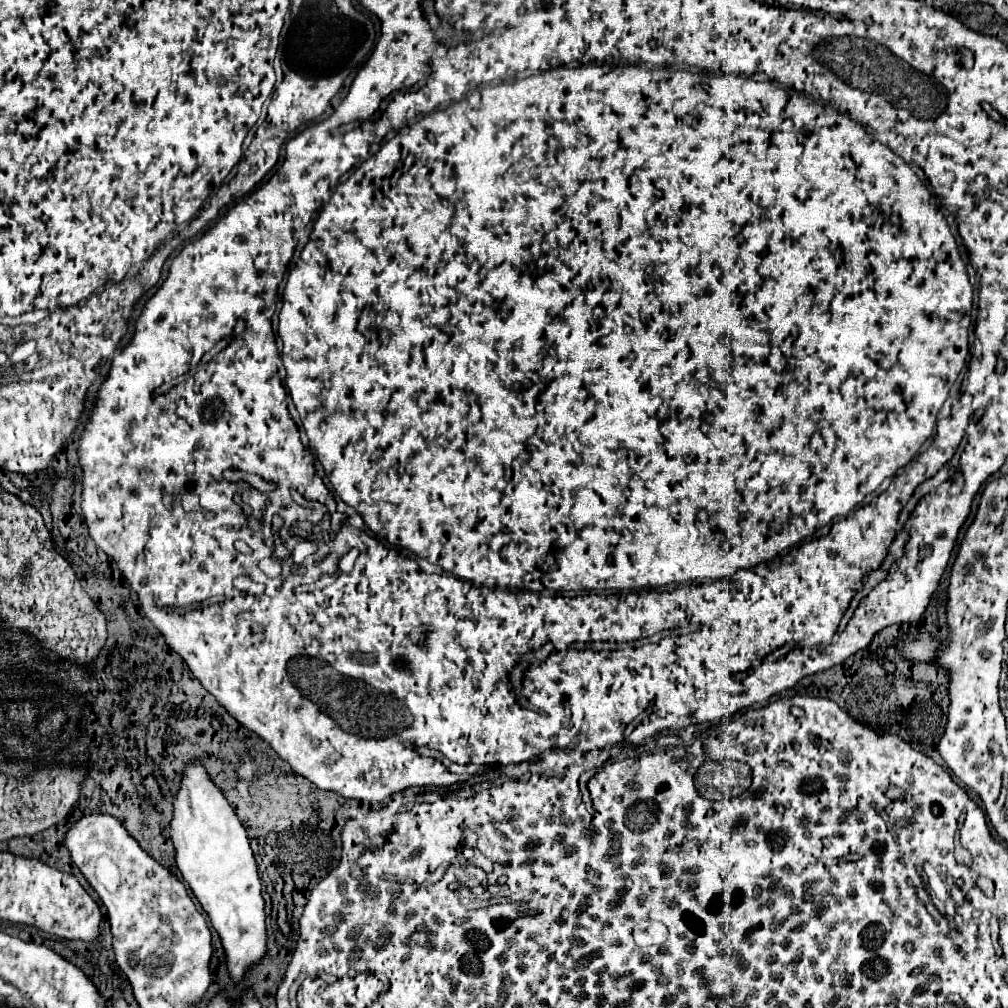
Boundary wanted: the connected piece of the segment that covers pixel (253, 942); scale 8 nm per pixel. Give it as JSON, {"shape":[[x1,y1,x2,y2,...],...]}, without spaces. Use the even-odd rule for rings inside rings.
{"shape":[[188,758,184,762,180,788,174,796,170,838,174,842,176,866,182,872,182,878,188,882,208,914,210,924,222,938,232,982,240,982,246,968,260,962,266,954,262,886,246,830,220,788,208,778,208,772,198,758]]}

